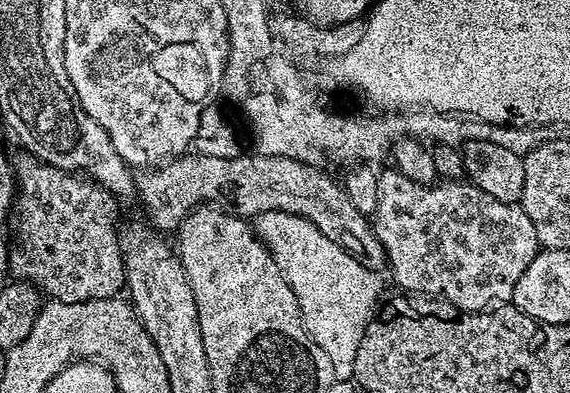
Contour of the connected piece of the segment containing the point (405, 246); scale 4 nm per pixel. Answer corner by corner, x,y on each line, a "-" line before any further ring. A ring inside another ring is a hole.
397,169
386,171
378,179
378,200
374,203
374,215
372,214
372,226
374,236
380,241
380,245
386,254
386,263
390,275
406,291
419,291
422,295
431,295
434,299
443,299
446,303
451,303
457,310
462,313
477,313
493,308
495,305
506,305
513,300
516,281
520,281
524,269
532,265
532,261
537,257
540,244
536,237
536,225
528,218
528,213
524,213
521,205
516,203
505,203
496,201
484,189
480,189
474,183
469,181
435,181
428,184
417,184
416,181
409,180
408,177
402,176

